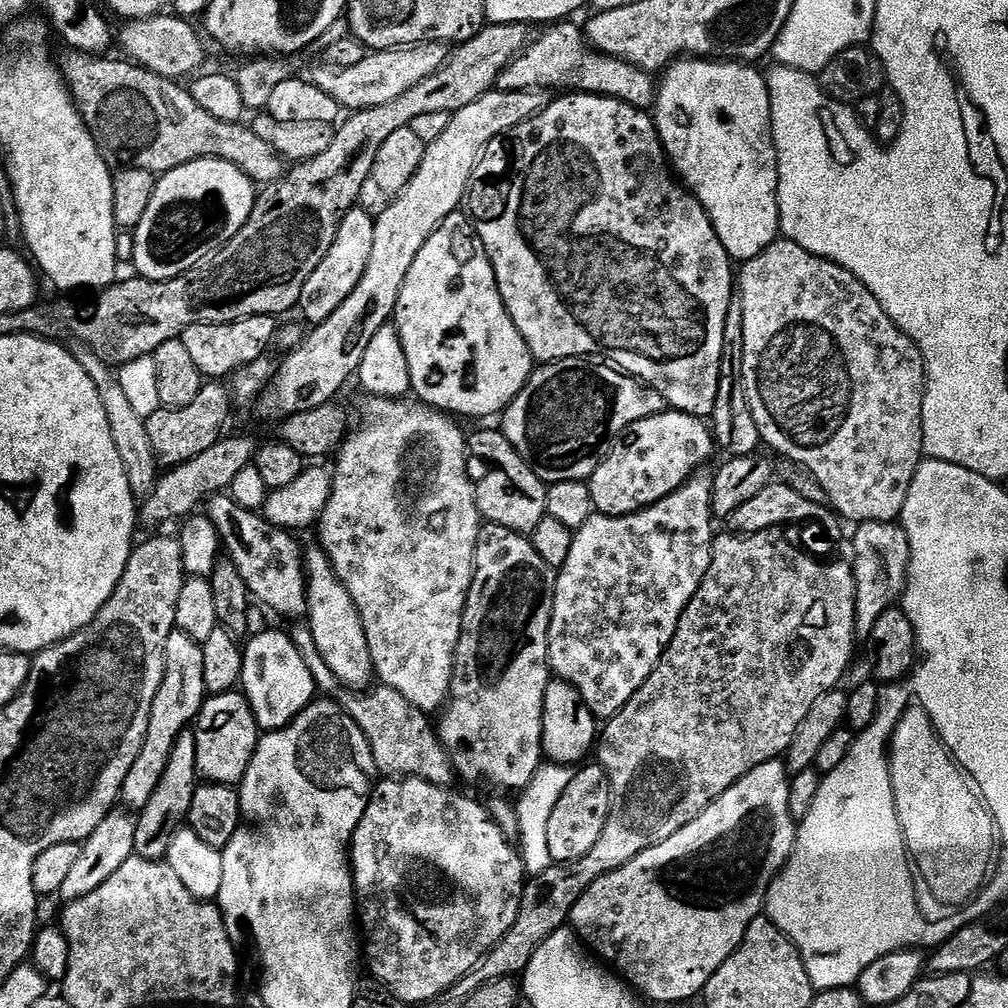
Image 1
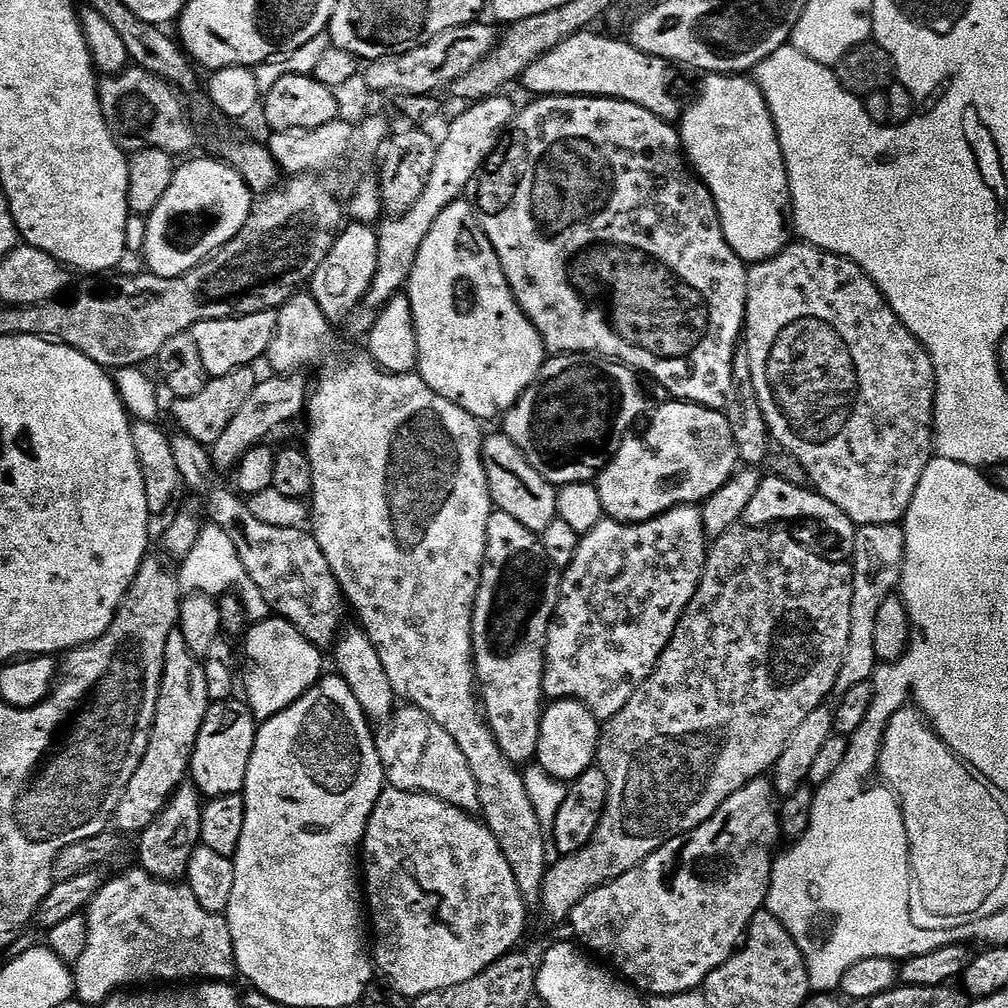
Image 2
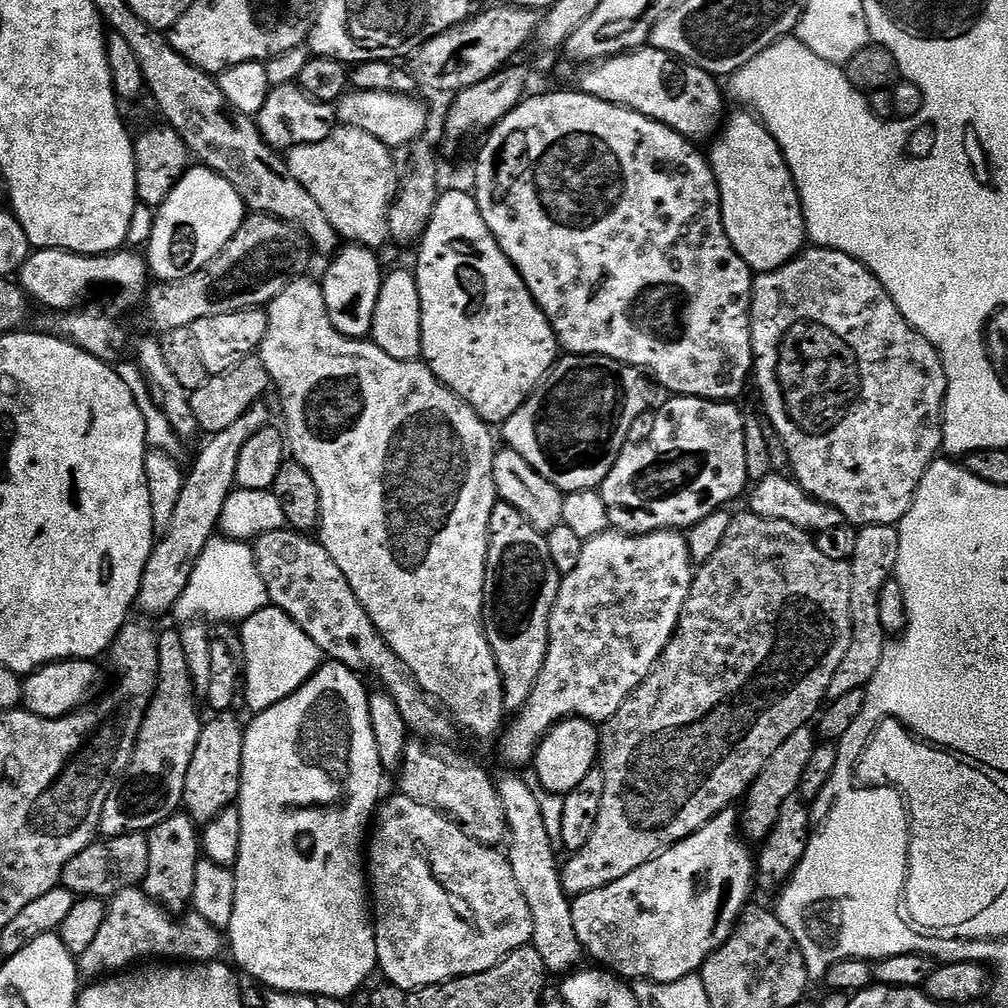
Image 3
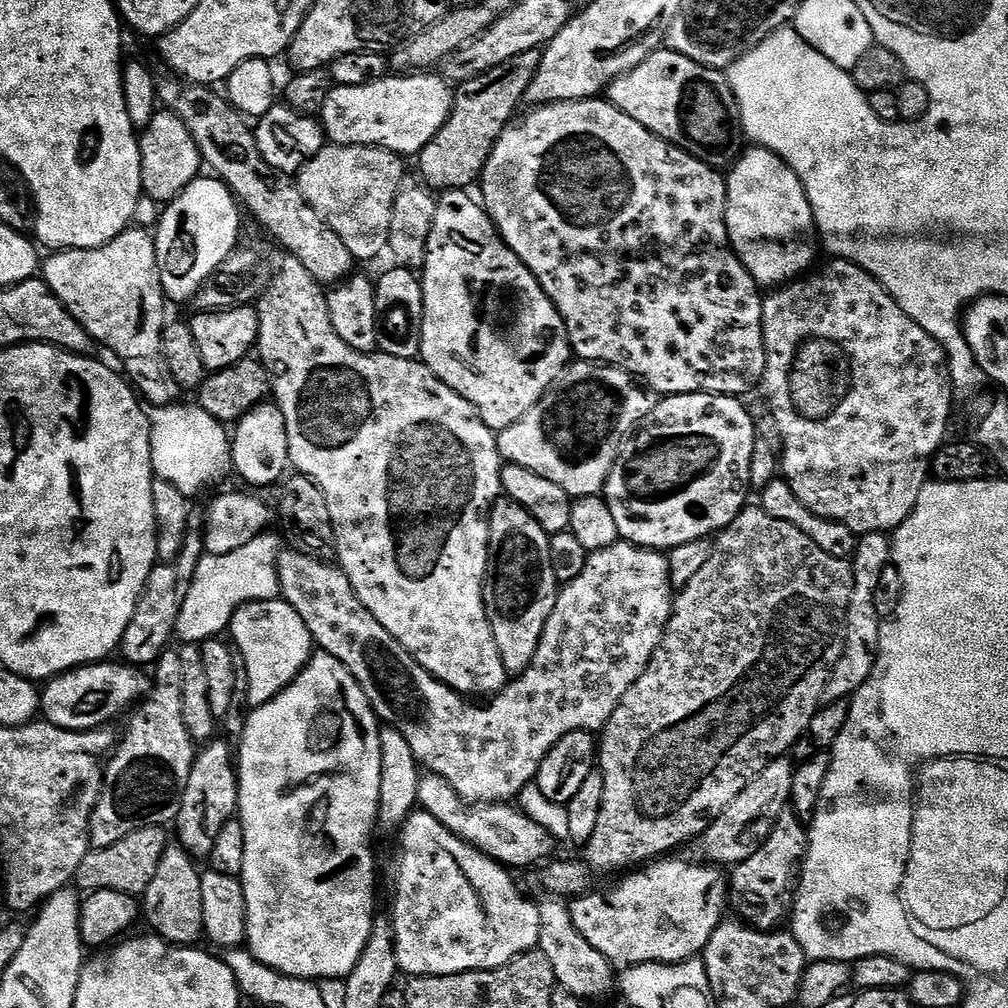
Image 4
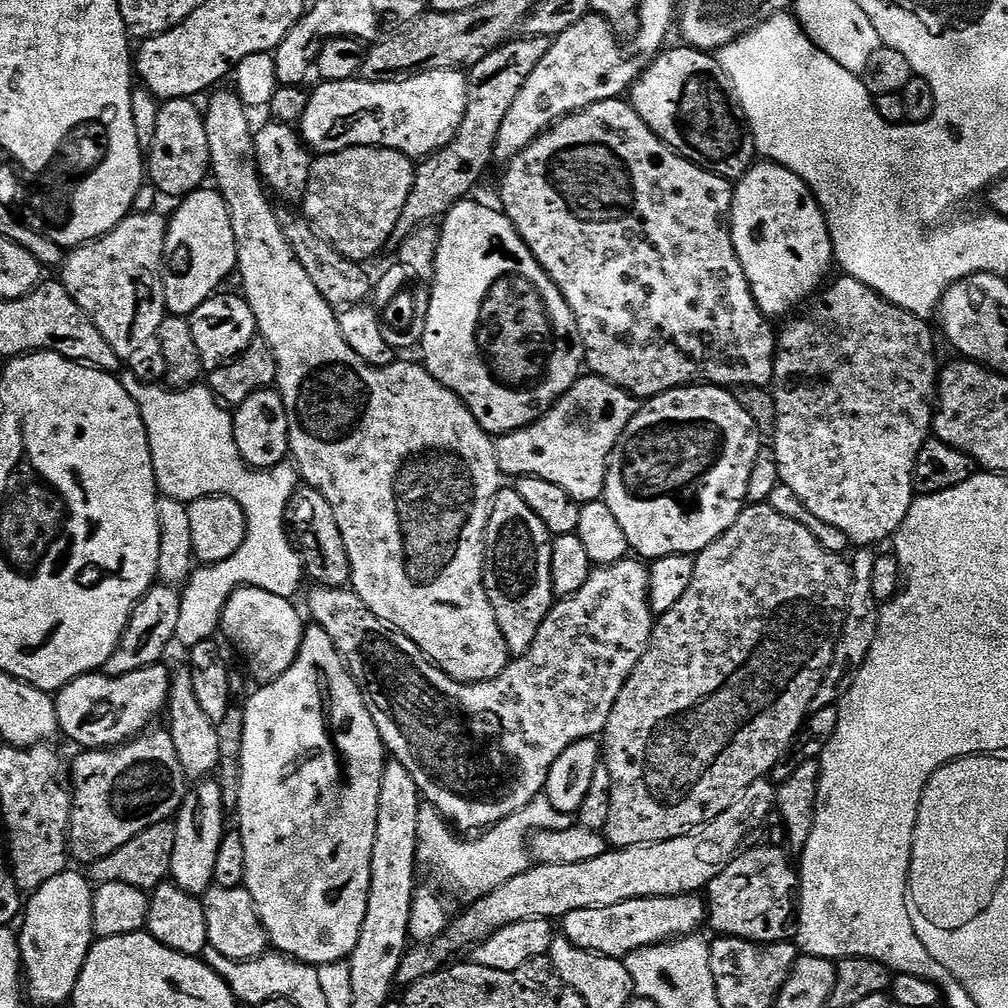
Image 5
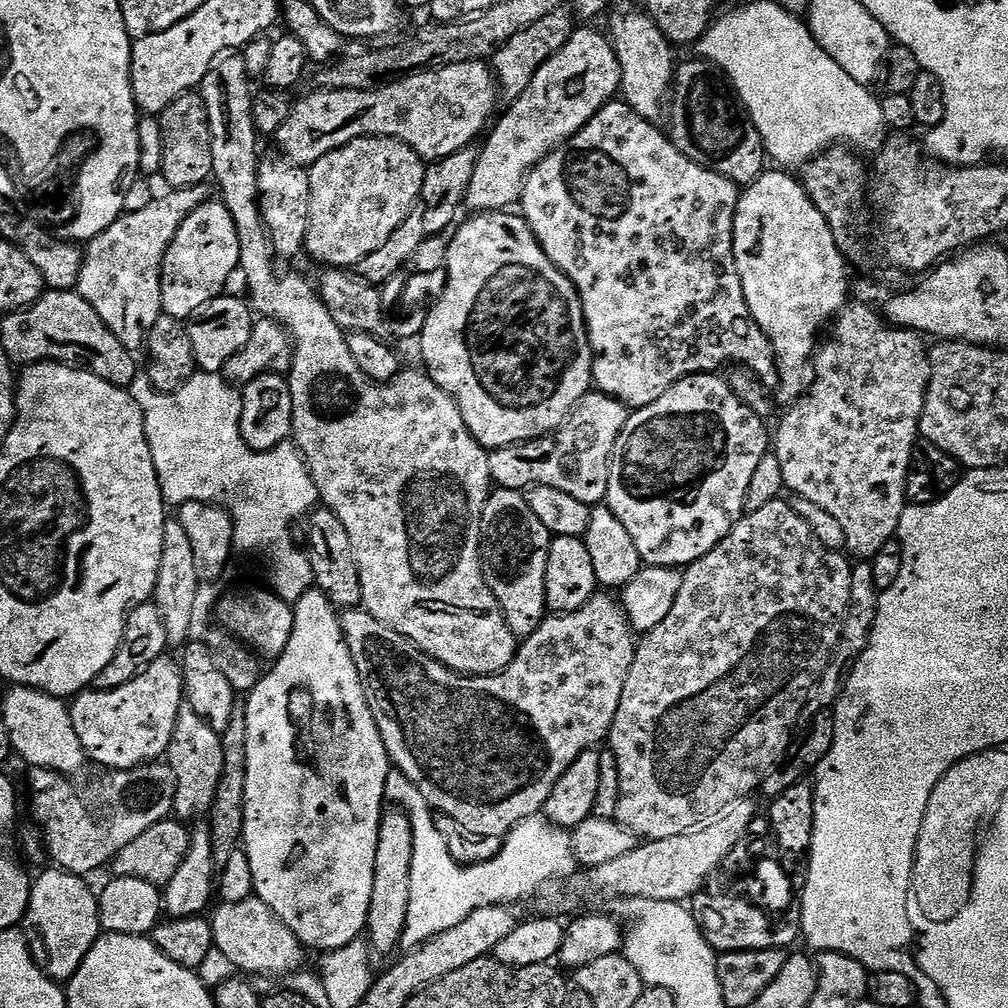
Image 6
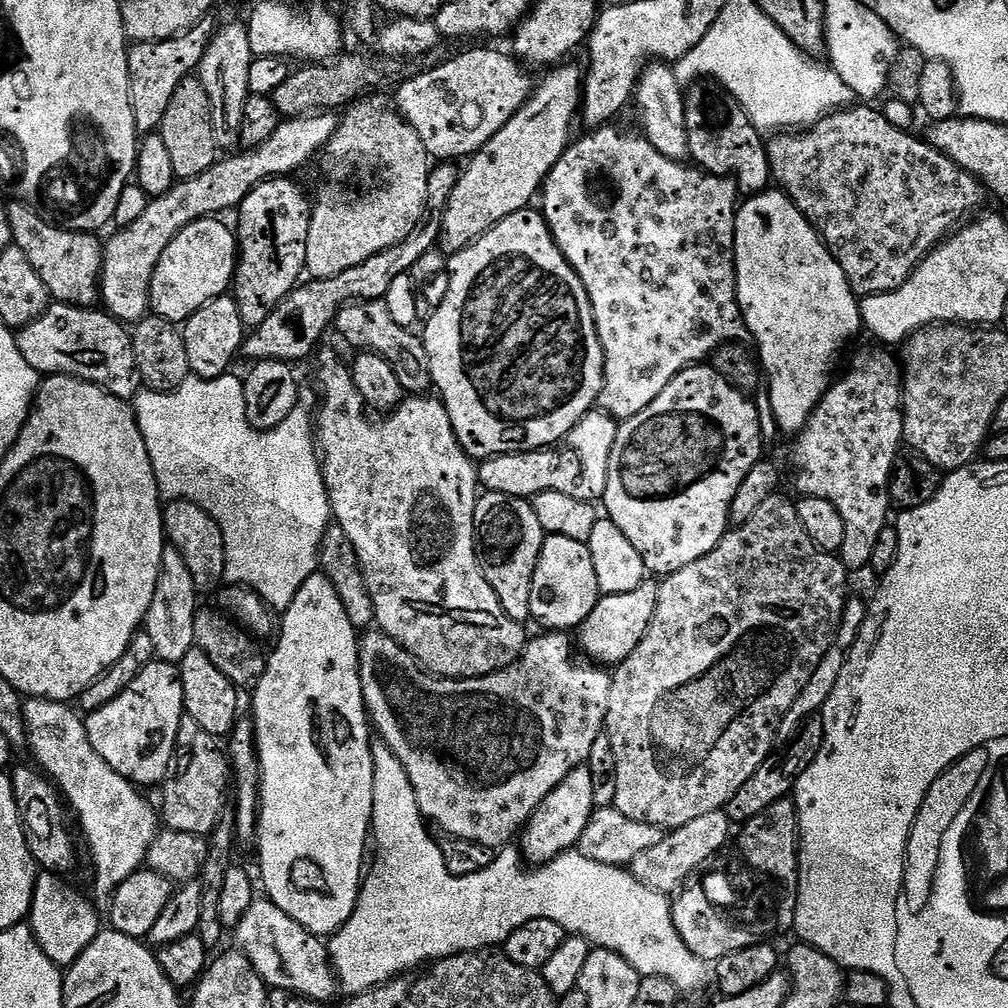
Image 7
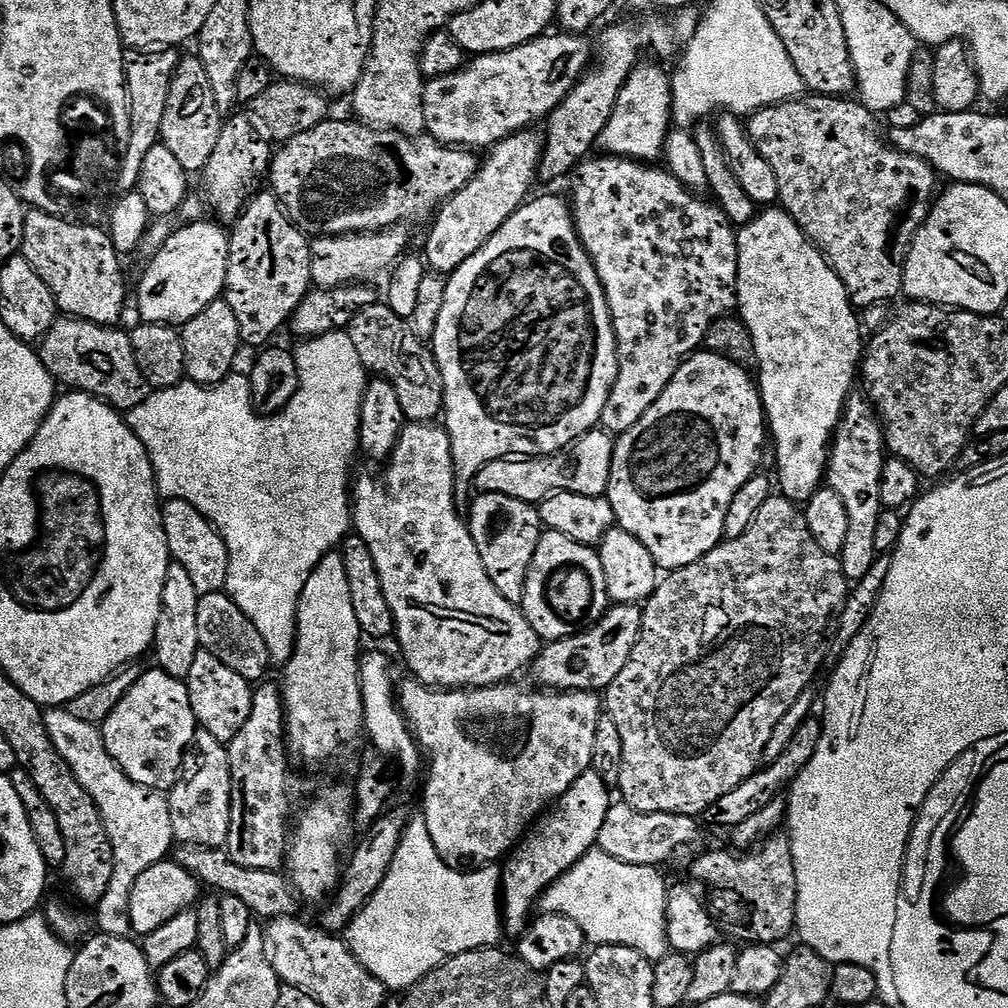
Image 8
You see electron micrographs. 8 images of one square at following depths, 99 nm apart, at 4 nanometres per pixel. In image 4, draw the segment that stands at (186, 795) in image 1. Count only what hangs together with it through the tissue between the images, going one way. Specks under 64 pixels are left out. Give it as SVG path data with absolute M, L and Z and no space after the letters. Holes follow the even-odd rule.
M169 846L162 854L158 862L158 870L154 873L154 879L150 886L146 886L142 897L142 920L149 924L151 931L160 939L173 946L196 946L201 943L204 936L204 923L202 922L202 882L200 881L201 869L196 869L197 864L193 857L189 856L179 846Z

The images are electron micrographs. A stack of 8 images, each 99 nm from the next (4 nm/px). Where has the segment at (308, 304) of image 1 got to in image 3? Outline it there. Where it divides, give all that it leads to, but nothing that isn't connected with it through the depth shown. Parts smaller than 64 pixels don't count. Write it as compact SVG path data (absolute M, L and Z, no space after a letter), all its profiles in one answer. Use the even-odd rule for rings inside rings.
M344 246L331 257L332 265L324 272L322 287L330 322L344 336L355 340L365 339L372 331L374 306L378 306L378 294L385 273L380 272L380 260L371 248Z

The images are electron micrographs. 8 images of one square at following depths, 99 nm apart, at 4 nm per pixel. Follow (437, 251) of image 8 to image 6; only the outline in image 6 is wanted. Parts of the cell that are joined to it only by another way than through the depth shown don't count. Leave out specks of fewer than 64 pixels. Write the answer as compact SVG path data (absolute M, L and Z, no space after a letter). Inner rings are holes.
M592 26L577 27L566 46L550 57L534 78L530 78L530 86L507 105L504 117L491 125L488 141L480 148L480 157L464 195L469 213L511 209L519 201L532 168L559 144L576 136L578 130L598 115L619 91L620 63L609 37L595 32Z

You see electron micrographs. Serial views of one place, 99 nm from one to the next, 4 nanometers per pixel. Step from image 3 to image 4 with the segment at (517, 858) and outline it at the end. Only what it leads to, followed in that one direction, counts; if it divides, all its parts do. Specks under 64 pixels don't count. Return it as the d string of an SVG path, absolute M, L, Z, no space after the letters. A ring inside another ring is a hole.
M544 898L548 900L539 901L540 909L540 943L538 951L546 954L550 966L554 969L554 978L559 987L570 990L581 1002L596 1000L599 996L608 996L618 984L617 969L586 938L578 934L572 925L572 913L569 905L560 898Z

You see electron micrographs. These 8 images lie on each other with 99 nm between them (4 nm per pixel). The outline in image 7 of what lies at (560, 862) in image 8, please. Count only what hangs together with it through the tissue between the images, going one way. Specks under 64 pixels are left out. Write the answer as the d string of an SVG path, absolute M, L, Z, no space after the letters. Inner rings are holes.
M587 766L572 768L560 785L538 806L522 832L522 856L529 865L543 866L558 858L564 852L573 851L579 845L582 834L590 822L596 806L594 778Z

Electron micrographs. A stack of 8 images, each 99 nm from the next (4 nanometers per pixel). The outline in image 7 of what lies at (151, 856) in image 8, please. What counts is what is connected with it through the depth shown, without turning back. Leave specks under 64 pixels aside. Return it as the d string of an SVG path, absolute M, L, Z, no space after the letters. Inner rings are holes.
M32 698L24 705L24 721L28 727L30 752L36 755L39 767L54 781L75 819L76 816L80 819L80 828L88 839L92 862L96 866L94 903L97 909L107 909L116 888L122 886L130 874L145 867L148 851L162 824L161 817L140 793L143 791L118 774L118 770L90 746L84 720L75 707L59 700Z

